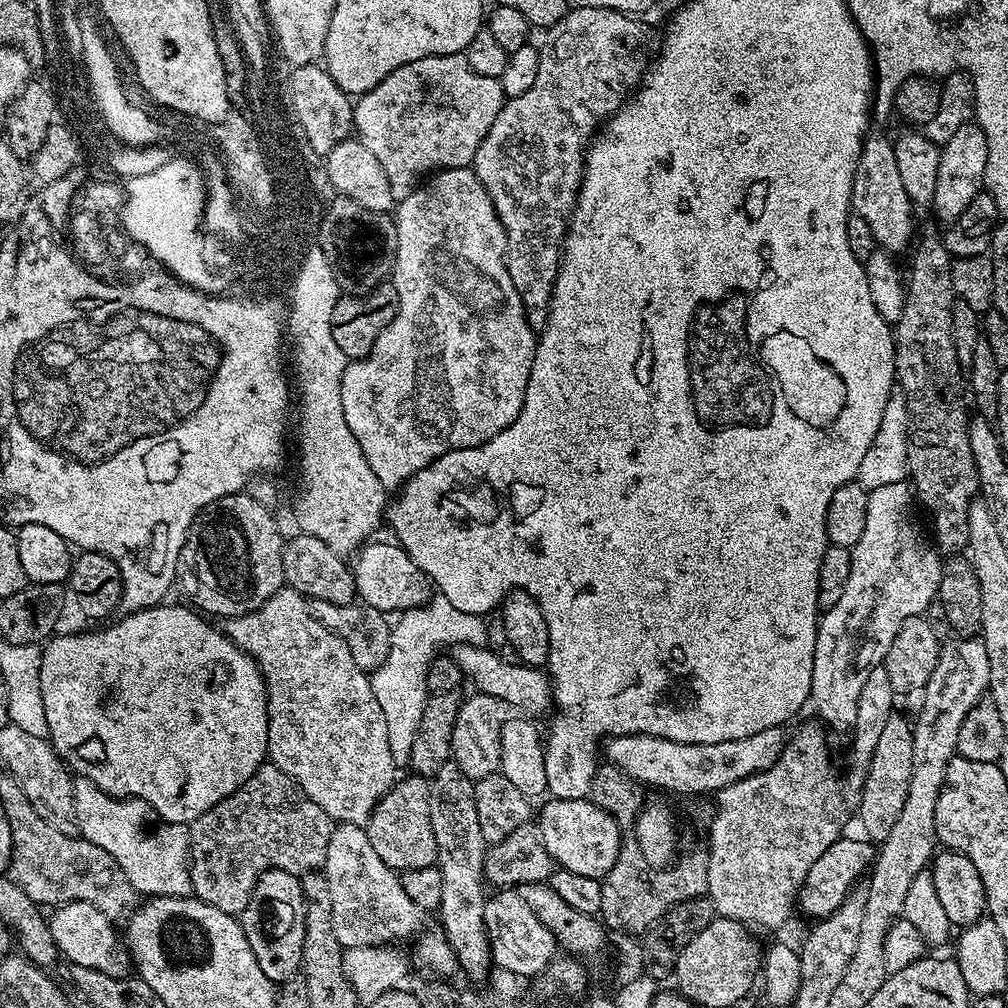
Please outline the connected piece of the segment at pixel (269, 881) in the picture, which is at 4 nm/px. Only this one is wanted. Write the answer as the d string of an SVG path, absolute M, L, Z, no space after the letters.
M271 868L256 880L250 902L242 914L244 933L262 966L262 974L274 982L294 978L302 968L302 938L304 937L304 895L300 877L286 870Z

